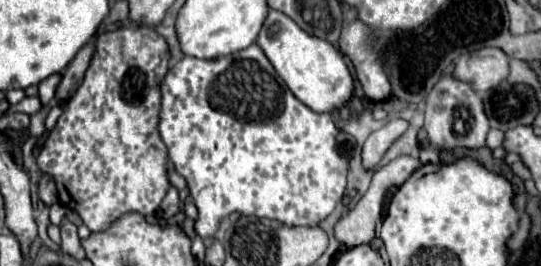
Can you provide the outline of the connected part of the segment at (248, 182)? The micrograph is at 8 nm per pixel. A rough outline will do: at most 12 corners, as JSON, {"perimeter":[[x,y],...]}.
{"perimeter":[[259,45],[183,57],[159,133],[215,237],[319,225],[347,159]]}

